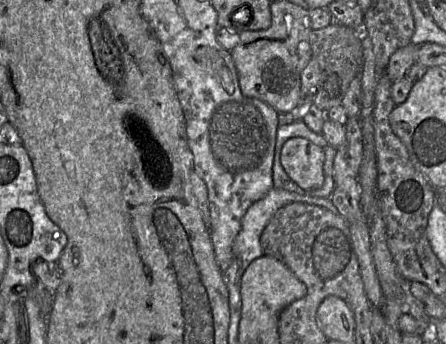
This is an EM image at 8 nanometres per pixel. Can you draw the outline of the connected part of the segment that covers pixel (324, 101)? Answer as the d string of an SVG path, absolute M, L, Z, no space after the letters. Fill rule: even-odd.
M333 22L329 26L311 30L310 45L312 58L320 67L320 81L314 105L325 113L332 107L342 105L342 100L351 81L359 77L362 64L362 42L359 30Z

